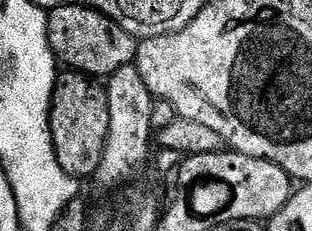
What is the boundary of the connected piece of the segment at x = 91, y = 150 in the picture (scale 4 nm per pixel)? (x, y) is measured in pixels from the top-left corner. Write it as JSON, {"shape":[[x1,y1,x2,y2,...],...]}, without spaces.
{"shape":[[66,72,63,75,55,81,50,101,50,135,56,160,68,176,93,179,102,163,108,136,106,91,85,74]]}

